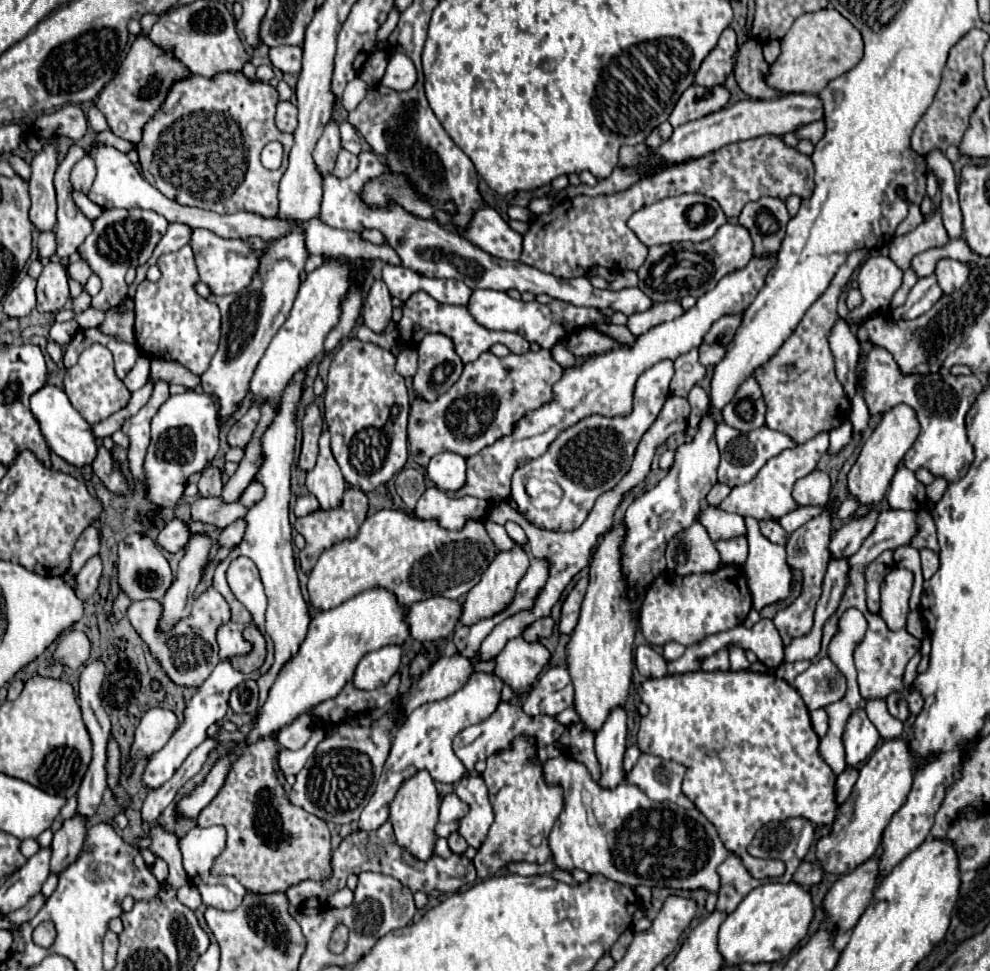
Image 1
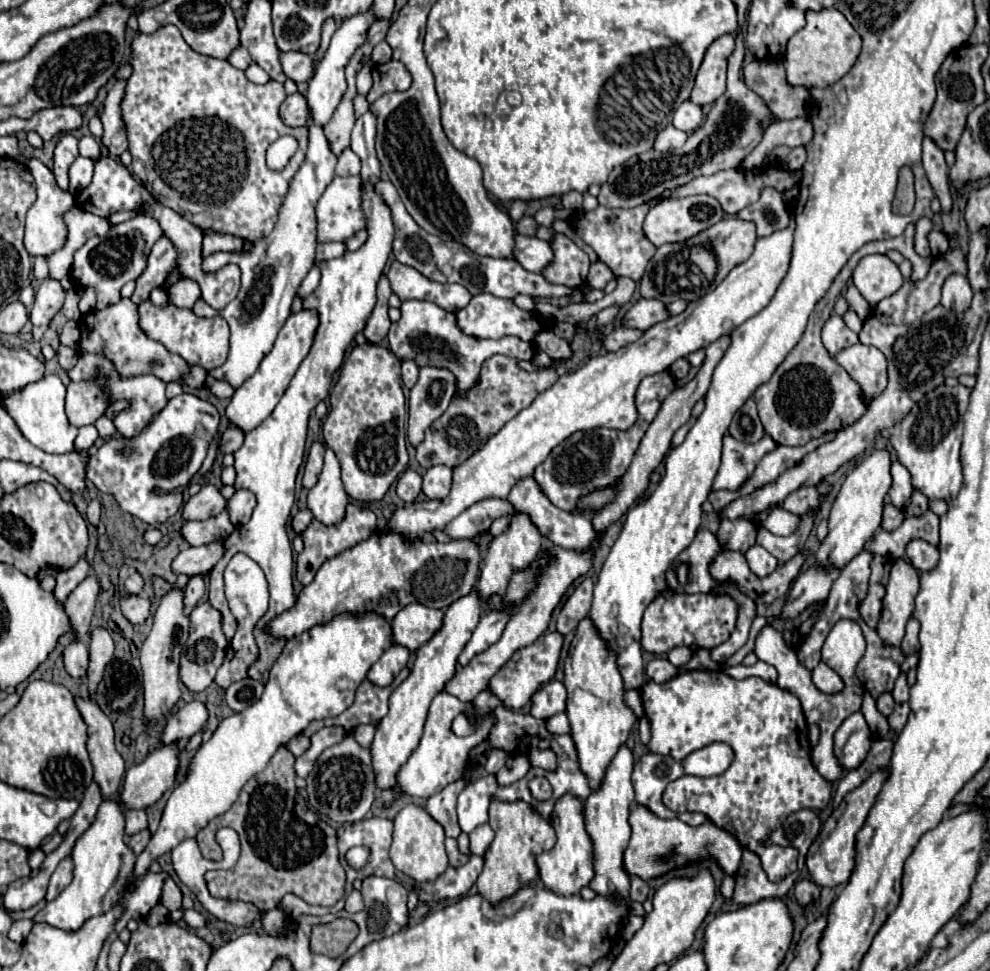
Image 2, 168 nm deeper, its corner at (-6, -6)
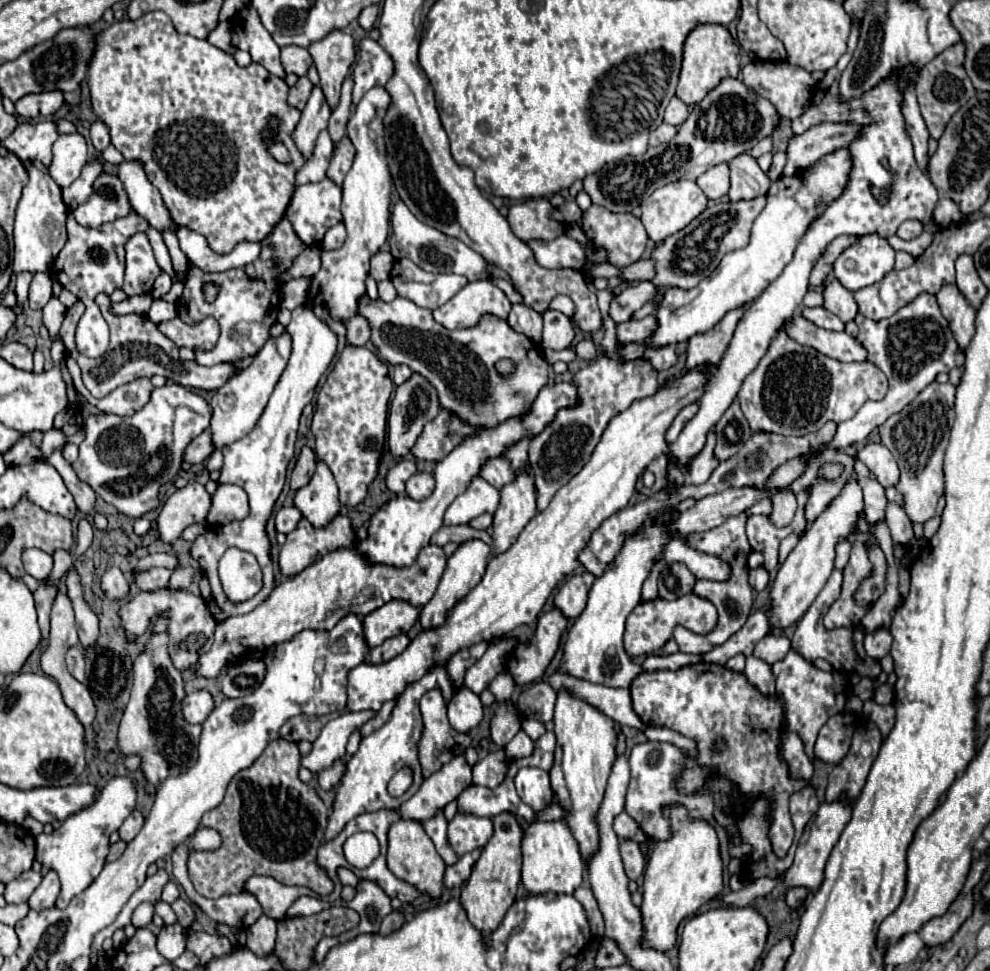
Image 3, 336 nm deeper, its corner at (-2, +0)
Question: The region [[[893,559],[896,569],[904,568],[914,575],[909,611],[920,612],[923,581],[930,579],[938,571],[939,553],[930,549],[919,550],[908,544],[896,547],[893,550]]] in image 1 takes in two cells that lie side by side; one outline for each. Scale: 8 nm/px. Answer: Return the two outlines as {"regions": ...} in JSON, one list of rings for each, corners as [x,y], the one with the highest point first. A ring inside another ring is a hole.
{"regions":[[[[911,545],[896,547],[893,550],[896,569],[904,568],[914,575],[913,590],[909,599],[909,611],[920,612],[920,597],[923,589],[923,578],[919,549]]],[[[930,549],[919,550],[919,553],[923,578],[928,580],[938,571],[940,565],[939,553],[931,551]]]]}

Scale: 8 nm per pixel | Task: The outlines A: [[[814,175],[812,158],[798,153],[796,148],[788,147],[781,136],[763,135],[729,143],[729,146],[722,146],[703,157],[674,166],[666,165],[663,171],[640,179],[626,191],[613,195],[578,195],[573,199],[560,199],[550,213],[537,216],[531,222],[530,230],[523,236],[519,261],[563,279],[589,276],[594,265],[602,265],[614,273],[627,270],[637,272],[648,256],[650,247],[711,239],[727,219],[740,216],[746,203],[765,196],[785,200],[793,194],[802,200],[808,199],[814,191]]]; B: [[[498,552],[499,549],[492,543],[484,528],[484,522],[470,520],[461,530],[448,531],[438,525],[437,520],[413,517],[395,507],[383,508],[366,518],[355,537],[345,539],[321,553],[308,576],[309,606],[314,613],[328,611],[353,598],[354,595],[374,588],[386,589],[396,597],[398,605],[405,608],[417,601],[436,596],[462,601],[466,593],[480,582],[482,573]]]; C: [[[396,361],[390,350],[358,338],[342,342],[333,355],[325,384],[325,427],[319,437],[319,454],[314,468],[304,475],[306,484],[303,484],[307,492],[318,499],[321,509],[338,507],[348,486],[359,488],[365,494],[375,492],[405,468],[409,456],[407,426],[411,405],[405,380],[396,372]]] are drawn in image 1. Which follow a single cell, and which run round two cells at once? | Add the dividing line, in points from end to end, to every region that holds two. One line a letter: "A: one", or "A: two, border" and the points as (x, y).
A: two, border (727, 218), (713, 198), (699, 192), (665, 196), (638, 209), (626, 222), (648, 248)
B: one
C: two, border (326, 426), (330, 435), (331, 453), (339, 466), (342, 477), (348, 485)

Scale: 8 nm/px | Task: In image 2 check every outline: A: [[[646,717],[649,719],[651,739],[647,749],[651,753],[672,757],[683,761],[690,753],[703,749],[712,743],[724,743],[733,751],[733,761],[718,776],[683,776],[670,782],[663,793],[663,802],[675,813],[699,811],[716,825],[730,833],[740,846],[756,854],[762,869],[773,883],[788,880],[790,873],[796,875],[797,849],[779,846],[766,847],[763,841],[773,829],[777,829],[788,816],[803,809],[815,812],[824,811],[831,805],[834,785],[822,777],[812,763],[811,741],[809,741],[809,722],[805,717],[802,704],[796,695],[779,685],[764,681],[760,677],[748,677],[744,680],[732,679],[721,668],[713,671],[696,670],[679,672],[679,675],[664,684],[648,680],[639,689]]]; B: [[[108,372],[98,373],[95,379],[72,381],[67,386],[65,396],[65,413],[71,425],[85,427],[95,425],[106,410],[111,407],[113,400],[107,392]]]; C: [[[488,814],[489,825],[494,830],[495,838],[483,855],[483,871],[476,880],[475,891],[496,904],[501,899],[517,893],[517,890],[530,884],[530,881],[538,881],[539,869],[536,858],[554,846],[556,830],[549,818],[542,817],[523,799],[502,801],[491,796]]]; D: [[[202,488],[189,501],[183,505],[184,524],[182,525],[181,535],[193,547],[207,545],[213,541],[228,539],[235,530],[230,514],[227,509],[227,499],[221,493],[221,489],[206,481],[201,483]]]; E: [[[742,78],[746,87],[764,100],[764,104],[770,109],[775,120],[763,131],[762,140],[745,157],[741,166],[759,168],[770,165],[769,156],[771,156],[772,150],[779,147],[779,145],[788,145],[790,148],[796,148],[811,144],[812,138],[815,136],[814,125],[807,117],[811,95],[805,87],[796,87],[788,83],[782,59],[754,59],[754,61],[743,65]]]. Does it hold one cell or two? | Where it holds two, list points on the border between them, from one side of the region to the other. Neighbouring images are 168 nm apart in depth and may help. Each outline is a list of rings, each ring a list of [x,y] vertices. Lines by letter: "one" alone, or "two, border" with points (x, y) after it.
A: one
B: one
C: one
D: two, border (226, 508), (208, 518), (185, 520)
E: two, border (806, 116), (790, 119), (775, 120)

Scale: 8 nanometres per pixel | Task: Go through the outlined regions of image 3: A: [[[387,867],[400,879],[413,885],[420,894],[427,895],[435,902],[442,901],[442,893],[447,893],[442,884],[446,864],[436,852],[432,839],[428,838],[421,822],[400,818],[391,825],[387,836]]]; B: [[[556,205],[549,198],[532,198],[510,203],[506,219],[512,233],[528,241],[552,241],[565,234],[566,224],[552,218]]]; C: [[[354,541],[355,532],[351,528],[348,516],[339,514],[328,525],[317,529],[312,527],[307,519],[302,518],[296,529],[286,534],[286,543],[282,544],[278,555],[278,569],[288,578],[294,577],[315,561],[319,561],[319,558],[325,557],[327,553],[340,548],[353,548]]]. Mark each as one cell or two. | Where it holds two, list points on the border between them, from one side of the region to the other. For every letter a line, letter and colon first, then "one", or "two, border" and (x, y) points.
A: one
B: one
C: one

